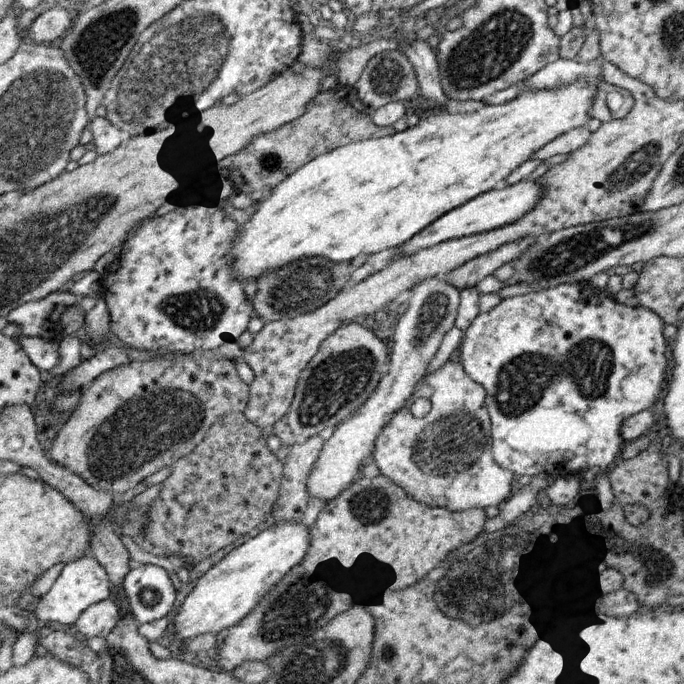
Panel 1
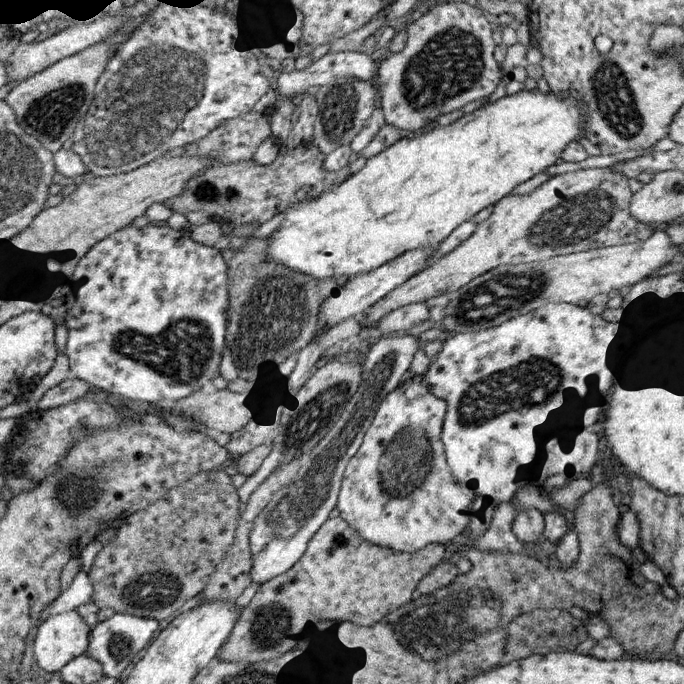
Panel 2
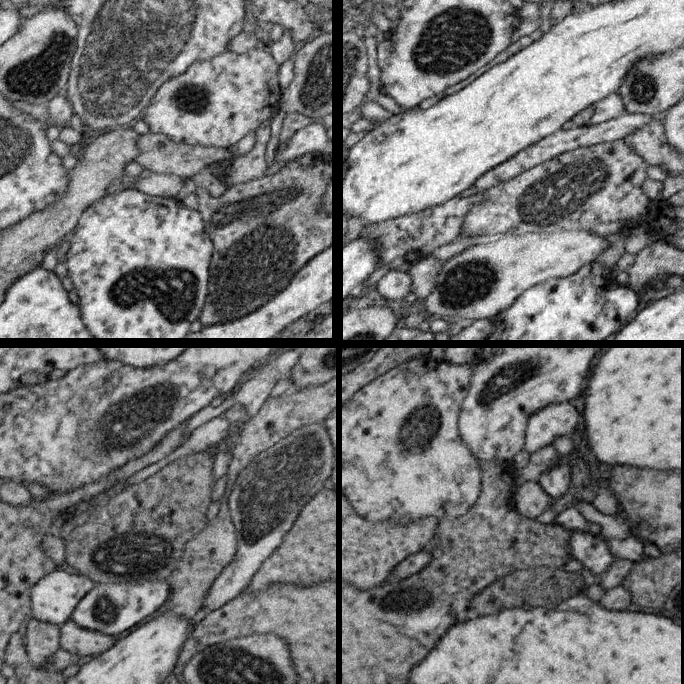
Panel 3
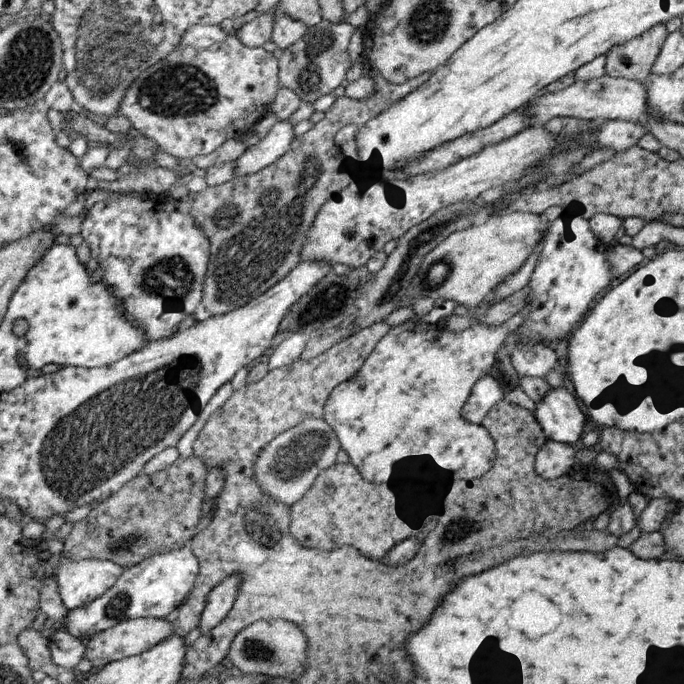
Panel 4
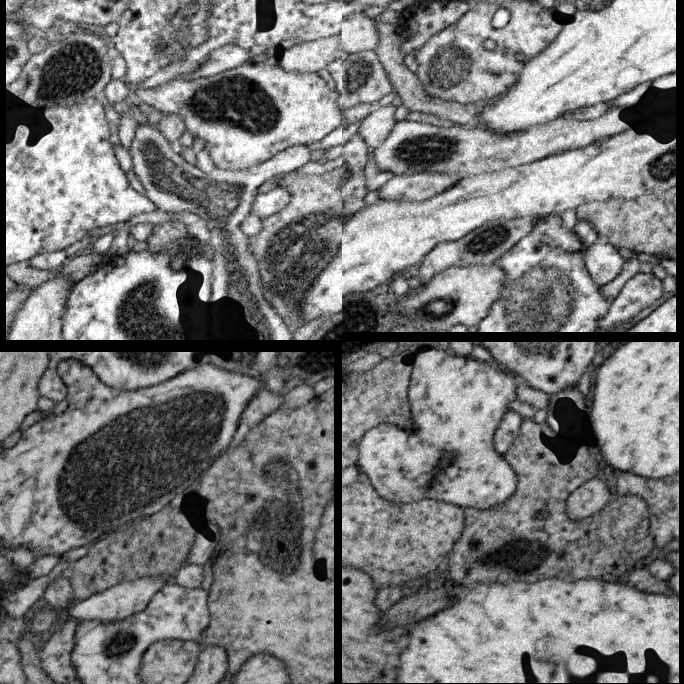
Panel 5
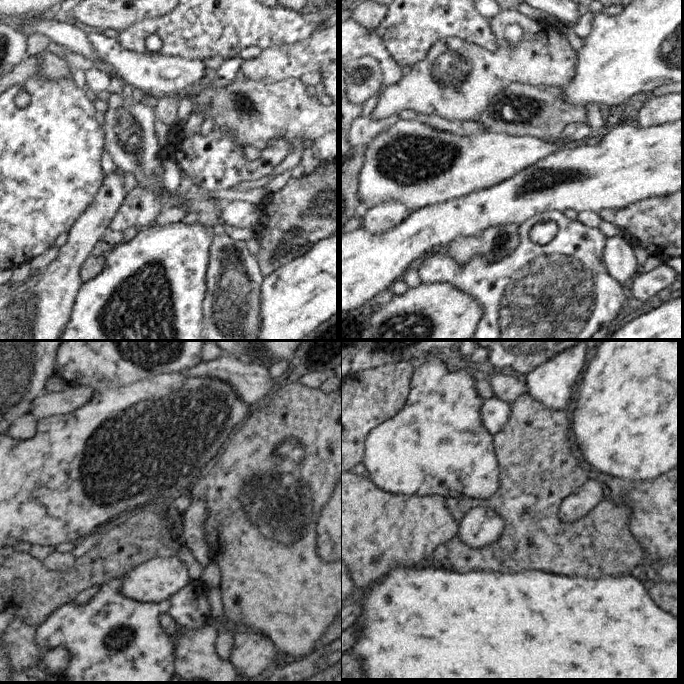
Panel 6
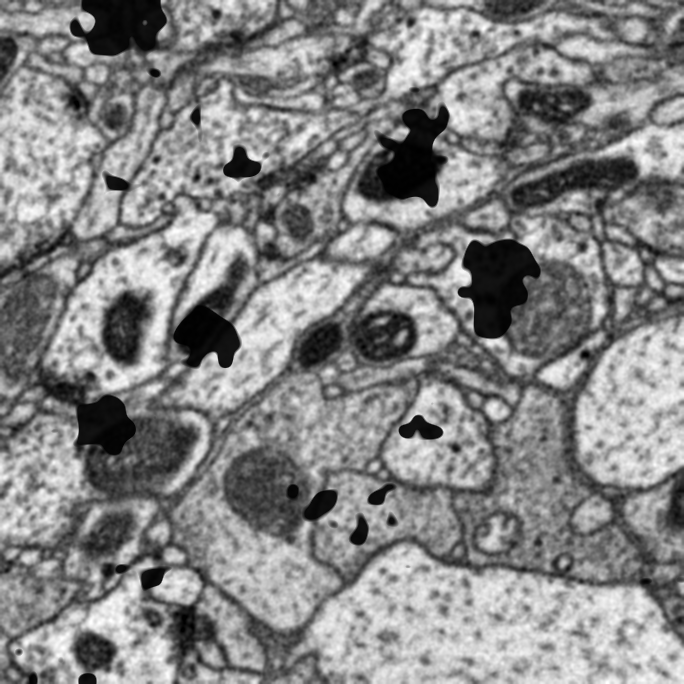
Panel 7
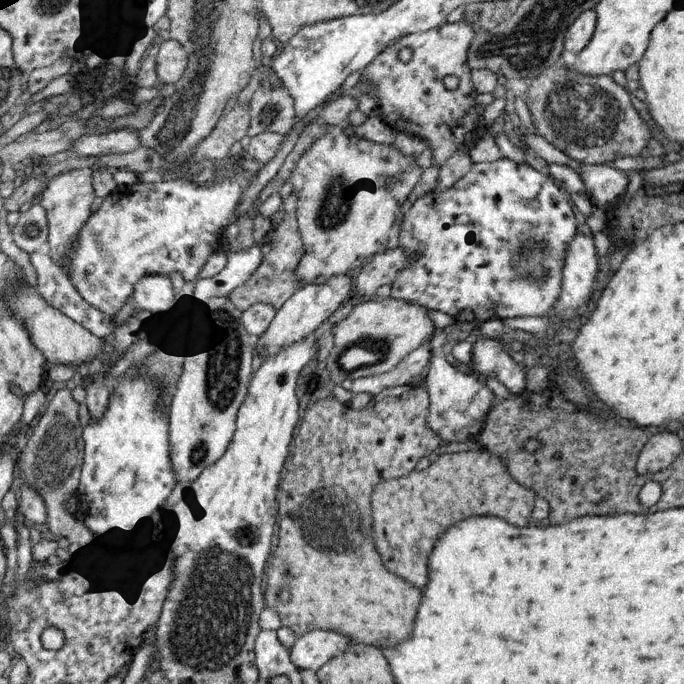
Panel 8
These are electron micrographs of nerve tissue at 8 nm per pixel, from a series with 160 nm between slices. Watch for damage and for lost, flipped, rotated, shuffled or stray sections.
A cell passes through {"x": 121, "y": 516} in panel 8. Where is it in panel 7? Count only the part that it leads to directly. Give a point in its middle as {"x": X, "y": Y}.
{"x": 116, "y": 327}

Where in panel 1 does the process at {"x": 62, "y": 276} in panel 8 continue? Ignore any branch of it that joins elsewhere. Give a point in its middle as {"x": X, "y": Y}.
{"x": 14, "y": 128}

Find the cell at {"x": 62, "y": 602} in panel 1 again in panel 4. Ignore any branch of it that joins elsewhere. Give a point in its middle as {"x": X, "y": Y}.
{"x": 82, "y": 582}

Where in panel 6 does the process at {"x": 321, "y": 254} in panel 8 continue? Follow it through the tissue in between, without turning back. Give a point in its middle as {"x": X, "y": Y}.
{"x": 413, "y": 164}

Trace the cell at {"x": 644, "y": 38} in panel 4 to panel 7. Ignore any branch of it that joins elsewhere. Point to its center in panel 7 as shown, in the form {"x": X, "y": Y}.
{"x": 671, "y": 112}

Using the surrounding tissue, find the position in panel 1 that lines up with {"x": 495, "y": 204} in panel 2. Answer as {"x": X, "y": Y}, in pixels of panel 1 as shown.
{"x": 541, "y": 168}

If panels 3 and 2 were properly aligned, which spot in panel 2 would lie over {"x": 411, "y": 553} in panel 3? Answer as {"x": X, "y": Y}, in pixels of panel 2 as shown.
{"x": 415, "y": 581}

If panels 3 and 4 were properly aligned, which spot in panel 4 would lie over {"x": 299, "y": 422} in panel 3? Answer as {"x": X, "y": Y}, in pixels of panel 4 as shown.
{"x": 310, "y": 398}

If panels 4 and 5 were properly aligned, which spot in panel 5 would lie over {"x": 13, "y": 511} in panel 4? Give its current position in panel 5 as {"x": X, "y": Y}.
{"x": 32, "y": 533}

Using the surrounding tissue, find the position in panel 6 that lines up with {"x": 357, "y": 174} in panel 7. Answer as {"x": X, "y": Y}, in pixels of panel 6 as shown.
{"x": 352, "y": 171}

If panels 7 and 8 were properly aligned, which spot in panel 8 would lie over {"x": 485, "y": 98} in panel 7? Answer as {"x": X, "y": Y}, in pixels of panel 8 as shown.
{"x": 394, "y": 82}

